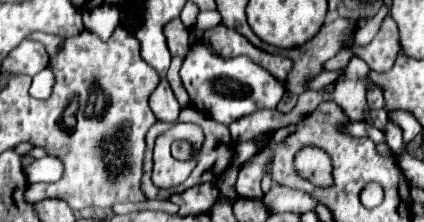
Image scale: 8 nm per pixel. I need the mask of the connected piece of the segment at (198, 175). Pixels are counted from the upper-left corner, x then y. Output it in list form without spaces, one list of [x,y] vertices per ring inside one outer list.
[[[191,110],[191,118],[189,118],[187,122],[195,122],[195,124],[199,124],[201,130],[203,130],[203,134],[205,134],[205,140],[203,140],[203,144],[201,144],[197,156],[195,156],[195,168],[193,168],[191,176],[189,176],[189,178],[177,188],[177,192],[183,190],[183,188],[191,188],[191,186],[203,184],[203,182],[215,182],[215,180],[219,178],[219,174],[227,170],[227,166],[231,164],[231,160],[233,160],[233,156],[235,156],[233,140],[229,138],[229,130],[227,130],[227,126],[223,126],[223,124],[219,124],[219,122],[215,122],[215,120],[207,118],[207,116],[203,116],[203,114],[197,112],[197,110]]]

